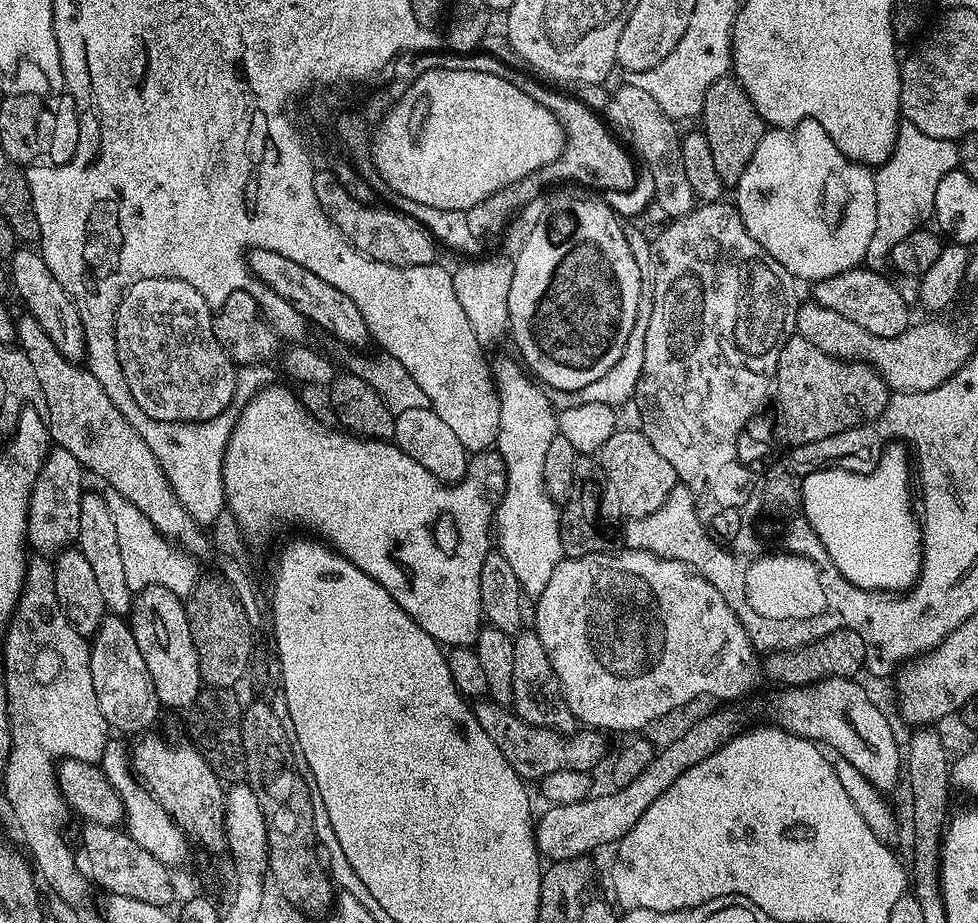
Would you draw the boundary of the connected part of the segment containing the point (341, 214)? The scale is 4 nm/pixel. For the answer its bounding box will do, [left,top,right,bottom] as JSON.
[312,174,438,268]

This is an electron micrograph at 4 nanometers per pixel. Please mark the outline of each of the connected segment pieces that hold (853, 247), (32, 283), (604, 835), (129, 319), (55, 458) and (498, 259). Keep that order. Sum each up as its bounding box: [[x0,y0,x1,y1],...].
[[734,120,876,282],[10,246,84,364],[534,755,679,862],[116,278,237,424],[28,447,85,554],[452,256,514,350]]

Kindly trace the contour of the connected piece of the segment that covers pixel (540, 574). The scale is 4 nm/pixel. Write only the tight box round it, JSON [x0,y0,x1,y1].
[490,356,564,598]

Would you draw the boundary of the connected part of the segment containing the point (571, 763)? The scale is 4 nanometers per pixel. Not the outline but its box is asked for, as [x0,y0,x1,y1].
[474,698,610,782]

